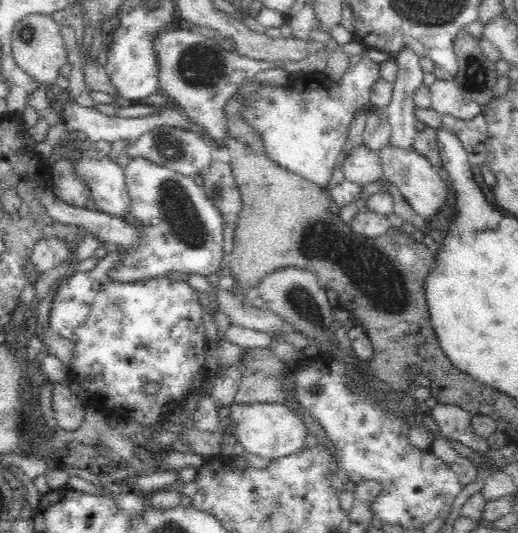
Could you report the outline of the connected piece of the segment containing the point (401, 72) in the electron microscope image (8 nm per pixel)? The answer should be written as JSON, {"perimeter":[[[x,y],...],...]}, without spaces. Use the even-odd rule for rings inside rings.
{"perimeter":[[[399,49],[395,60],[398,63],[397,79],[393,83],[391,101],[385,112],[391,126],[389,146],[410,150],[416,136],[415,116],[413,116],[413,93],[423,83],[423,69],[419,64],[419,56],[410,49]]]}

